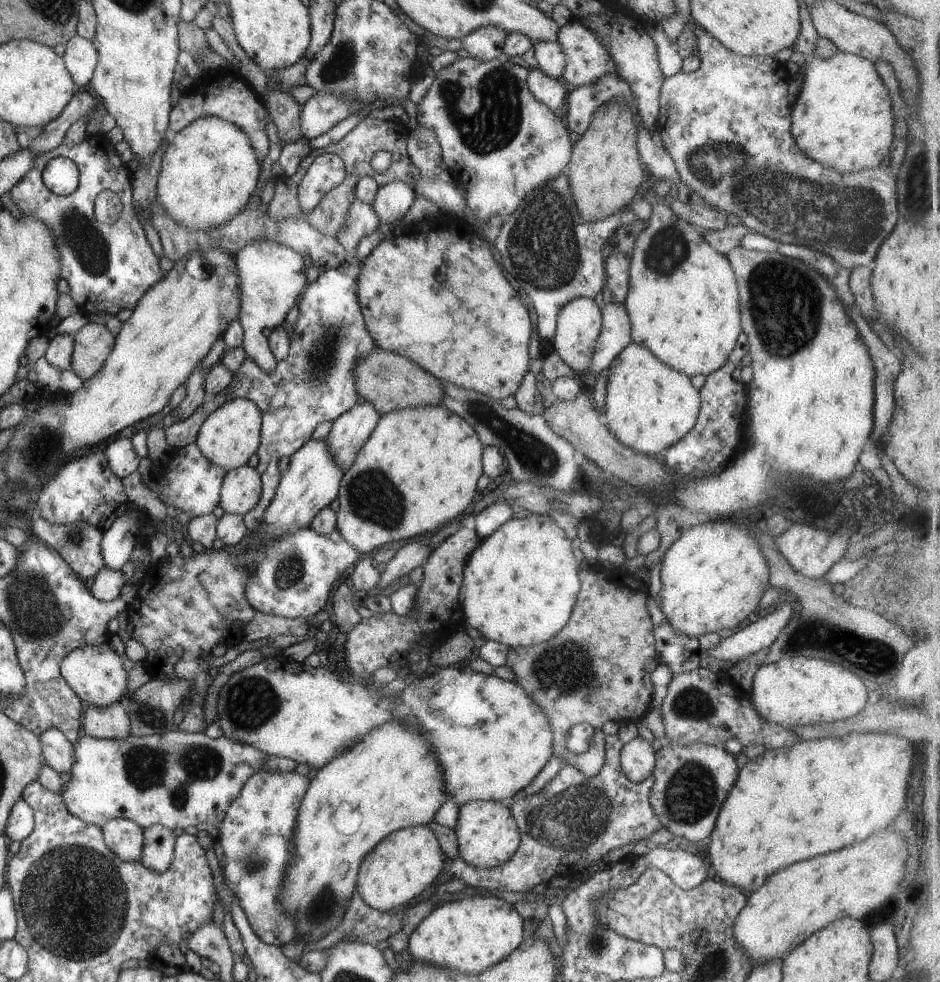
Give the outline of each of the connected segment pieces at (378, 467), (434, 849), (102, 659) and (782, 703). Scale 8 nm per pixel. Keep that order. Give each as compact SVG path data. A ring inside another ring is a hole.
M440 403L395 409L380 415L373 432L356 452L351 466L341 475L335 513L339 534L358 553L367 554L382 544L442 527L470 507L475 496L475 484L482 475L482 450L476 432Z
M411 825L384 836L363 857L354 890L372 909L391 911L434 884L444 866L445 856L435 835L427 825Z
M110 641L98 645L85 645L68 652L60 662L60 673L69 688L88 705L104 707L127 695L127 671L123 668L121 652L116 643Z
M794 656L759 666L748 695L752 707L767 723L789 729L792 726L845 722L867 704L866 693L863 682L839 664Z

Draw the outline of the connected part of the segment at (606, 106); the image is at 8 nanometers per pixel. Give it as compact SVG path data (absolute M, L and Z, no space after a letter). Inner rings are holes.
M611 98L596 109L585 132L580 137L574 138L565 175L568 178L569 190L576 209L580 217L588 223L604 219L619 209L627 209L632 204L633 196L637 194L637 190L643 182L643 175L646 171L642 166L636 147L634 116L628 109L626 101Z

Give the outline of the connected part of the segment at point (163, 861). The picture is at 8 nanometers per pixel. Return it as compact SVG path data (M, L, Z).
M152 824L142 832L140 861L151 871L163 872L172 859L175 835L167 827Z

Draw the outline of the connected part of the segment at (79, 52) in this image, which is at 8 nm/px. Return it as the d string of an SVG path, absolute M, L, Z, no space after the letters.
M77 34L72 36L65 45L63 59L67 72L71 75L75 86L87 88L97 64L97 51L94 44Z

